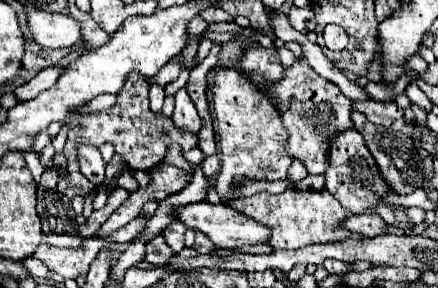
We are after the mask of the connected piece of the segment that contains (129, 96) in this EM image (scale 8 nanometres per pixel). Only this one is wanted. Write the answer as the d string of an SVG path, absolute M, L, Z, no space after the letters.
M131 73L123 91L117 93L117 103L105 111L90 113L81 124L71 130L65 149L67 149L67 169L65 175L59 179L57 189L73 199L75 195L87 195L95 189L95 185L79 171L79 159L77 159L77 143L81 145L93 145L99 147L103 143L111 143L115 147L115 153L123 157L123 161L129 165L129 169L139 171L151 171L155 169L167 155L171 143L181 145L181 153L187 153L189 149L199 145L199 135L187 129L177 129L173 119L163 113L153 113L149 107L149 85L145 83L145 77L139 73Z

